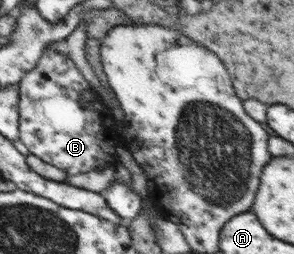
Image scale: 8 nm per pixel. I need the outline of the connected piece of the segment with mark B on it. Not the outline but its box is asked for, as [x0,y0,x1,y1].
[18,47,117,175]

